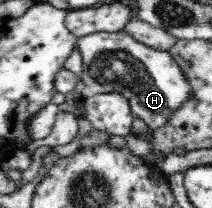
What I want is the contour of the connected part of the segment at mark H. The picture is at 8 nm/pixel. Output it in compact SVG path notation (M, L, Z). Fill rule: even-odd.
M98 32L78 38L76 45L82 54L83 70L80 78L84 96L120 92L129 101L134 116L141 118L151 131L164 127L169 122L170 116L193 96L189 79L169 51L155 50L135 40L129 33Z

